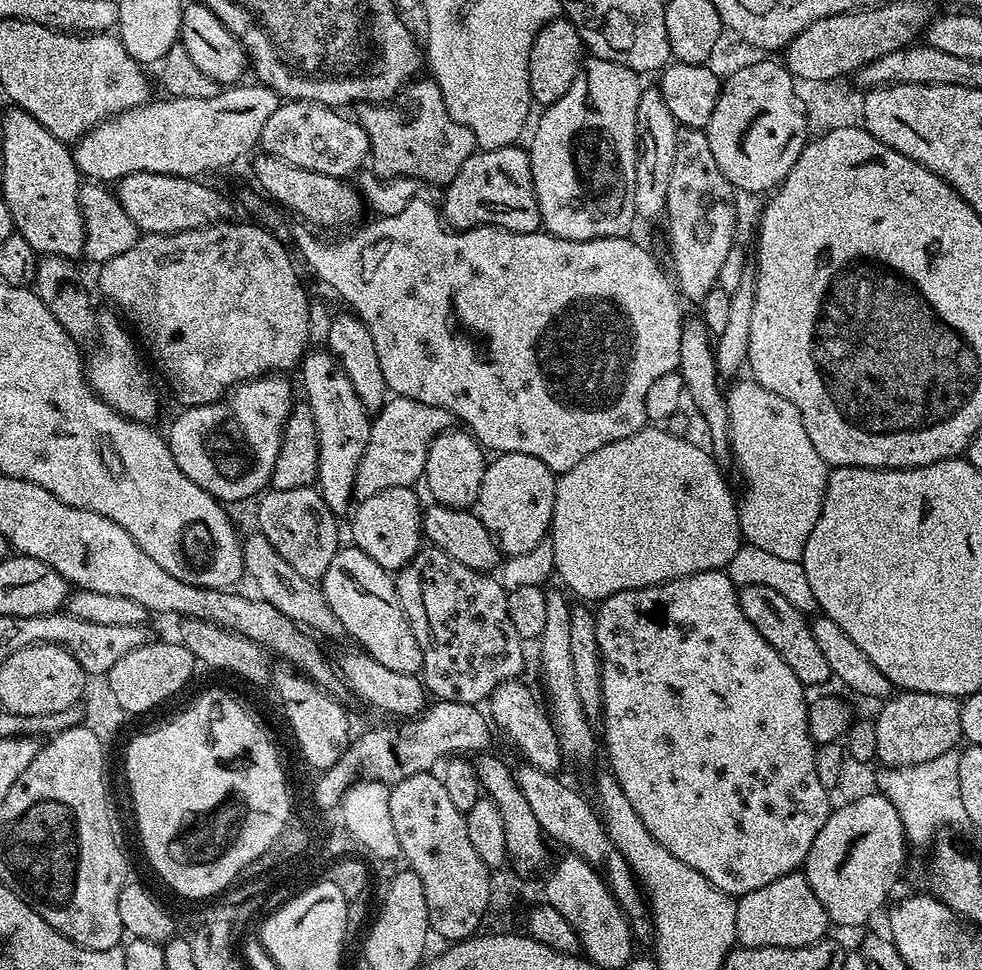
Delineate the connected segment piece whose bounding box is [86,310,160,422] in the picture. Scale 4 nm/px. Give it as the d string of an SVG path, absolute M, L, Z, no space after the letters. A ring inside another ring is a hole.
M101 311L98 316L98 341L100 345L86 360L88 384L96 391L103 404L108 404L115 412L126 418L141 422L152 422L160 412L160 396L147 367L134 368L134 350L138 347L133 333L122 323L115 311ZM128 332L129 333L128 333ZM133 340L133 341L132 341Z

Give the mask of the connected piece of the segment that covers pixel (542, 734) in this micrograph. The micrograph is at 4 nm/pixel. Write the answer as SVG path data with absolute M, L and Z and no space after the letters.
M519 679L507 680L505 684L500 684L492 691L486 701L491 723L499 731L501 728L516 743L517 748L524 755L523 759L533 768L553 774L559 773L560 763L565 763L566 757L560 749L558 734L552 725L551 715L546 711L545 705L543 708L536 701L535 694L526 685L520 683Z

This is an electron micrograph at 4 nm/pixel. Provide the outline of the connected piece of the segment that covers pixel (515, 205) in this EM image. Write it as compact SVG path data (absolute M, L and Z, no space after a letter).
M520 146L486 148L472 153L462 170L446 185L442 216L453 229L491 226L508 232L539 232L540 211L530 170L530 158Z

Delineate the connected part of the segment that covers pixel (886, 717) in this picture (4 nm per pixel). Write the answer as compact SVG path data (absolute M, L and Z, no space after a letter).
M897 691L879 705L880 713L874 716L877 728L875 759L890 768L905 768L918 762L930 762L930 758L953 751L956 743L962 740L960 705L961 701L955 696Z

